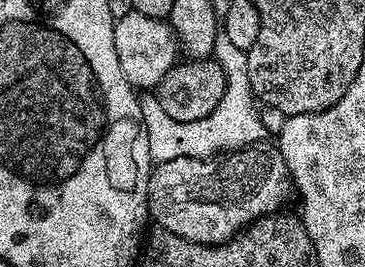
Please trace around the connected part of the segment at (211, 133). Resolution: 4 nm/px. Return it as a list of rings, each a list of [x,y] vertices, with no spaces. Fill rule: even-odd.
[[[218,34],[214,45],[213,59],[224,69],[226,74],[226,92],[217,109],[207,118],[200,121],[172,121],[165,117],[145,120],[148,133],[148,149],[155,164],[164,161],[176,161],[176,157],[208,159],[219,153],[236,151],[239,147],[258,145],[267,138],[267,131],[261,123],[259,104],[248,81],[248,61],[246,52],[236,49],[232,41],[224,34]]]

